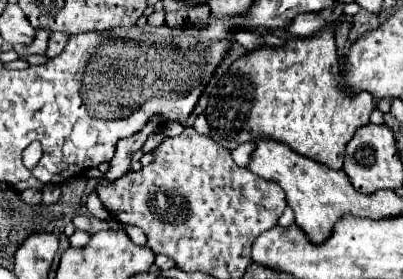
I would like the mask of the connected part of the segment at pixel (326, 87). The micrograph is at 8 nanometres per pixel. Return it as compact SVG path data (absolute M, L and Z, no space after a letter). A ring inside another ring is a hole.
M330 27L324 29L318 37L306 41L288 41L282 49L258 49L234 61L224 75L222 85L216 85L208 97L208 107L204 115L210 125L210 137L228 151L236 149L240 143L266 137L288 145L292 151L312 161L330 165L330 169L342 169L344 147L354 137L356 129L368 123L368 117L376 105L370 93L348 97L348 93L340 85L340 63L336 57L334 31L336 29Z

